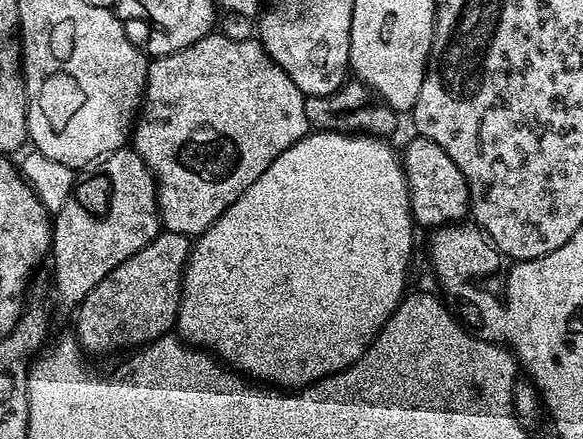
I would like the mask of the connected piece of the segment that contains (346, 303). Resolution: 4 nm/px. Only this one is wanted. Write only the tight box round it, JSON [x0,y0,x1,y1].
[175,130,414,390]

